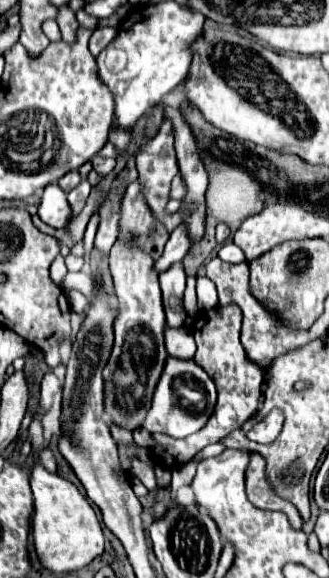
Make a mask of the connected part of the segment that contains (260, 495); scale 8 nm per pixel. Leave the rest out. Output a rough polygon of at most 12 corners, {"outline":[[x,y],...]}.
{"outline":[[251,453],[245,471],[247,497],[259,509],[287,515],[295,529],[303,519],[275,495],[265,477],[265,459]]}

